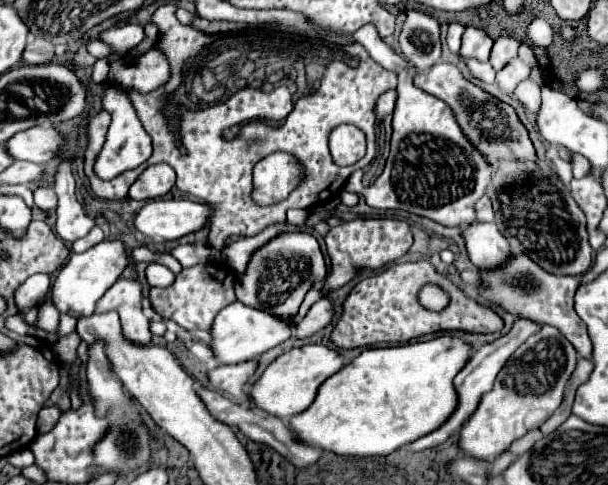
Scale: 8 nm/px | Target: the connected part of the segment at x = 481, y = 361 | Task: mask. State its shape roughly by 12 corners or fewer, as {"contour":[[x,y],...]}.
{"contour":[[521,317],[473,351],[455,375],[457,407],[441,427],[405,445],[437,447],[477,409],[505,361],[537,325]]}

